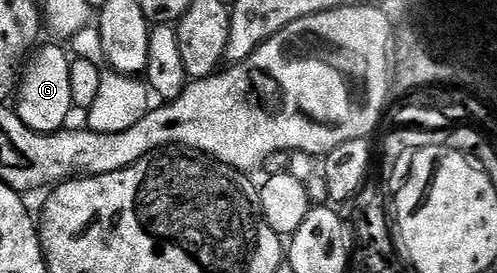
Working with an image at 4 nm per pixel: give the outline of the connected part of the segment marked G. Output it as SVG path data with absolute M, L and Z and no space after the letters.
M50 42L44 47L37 47L29 57L21 83L16 94L16 111L19 118L32 131L39 134L52 134L67 125L67 118L73 111L72 97L70 96L71 57L61 45Z

